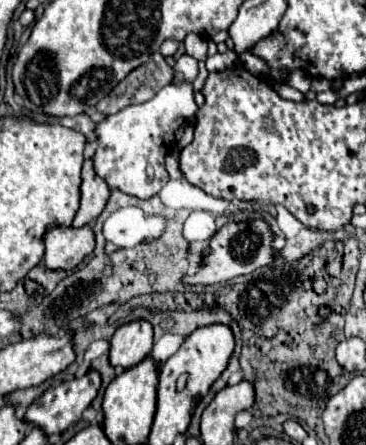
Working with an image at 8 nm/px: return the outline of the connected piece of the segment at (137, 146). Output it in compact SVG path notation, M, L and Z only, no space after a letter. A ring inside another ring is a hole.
M191 83L165 85L155 97L145 103L129 105L109 117L105 117L95 127L97 149L93 153L95 173L109 185L109 189L119 189L137 199L149 199L169 181L165 169L167 143L173 143L175 131L185 119L197 113L197 103L193 99ZM153 165L153 181L147 175L147 169Z

